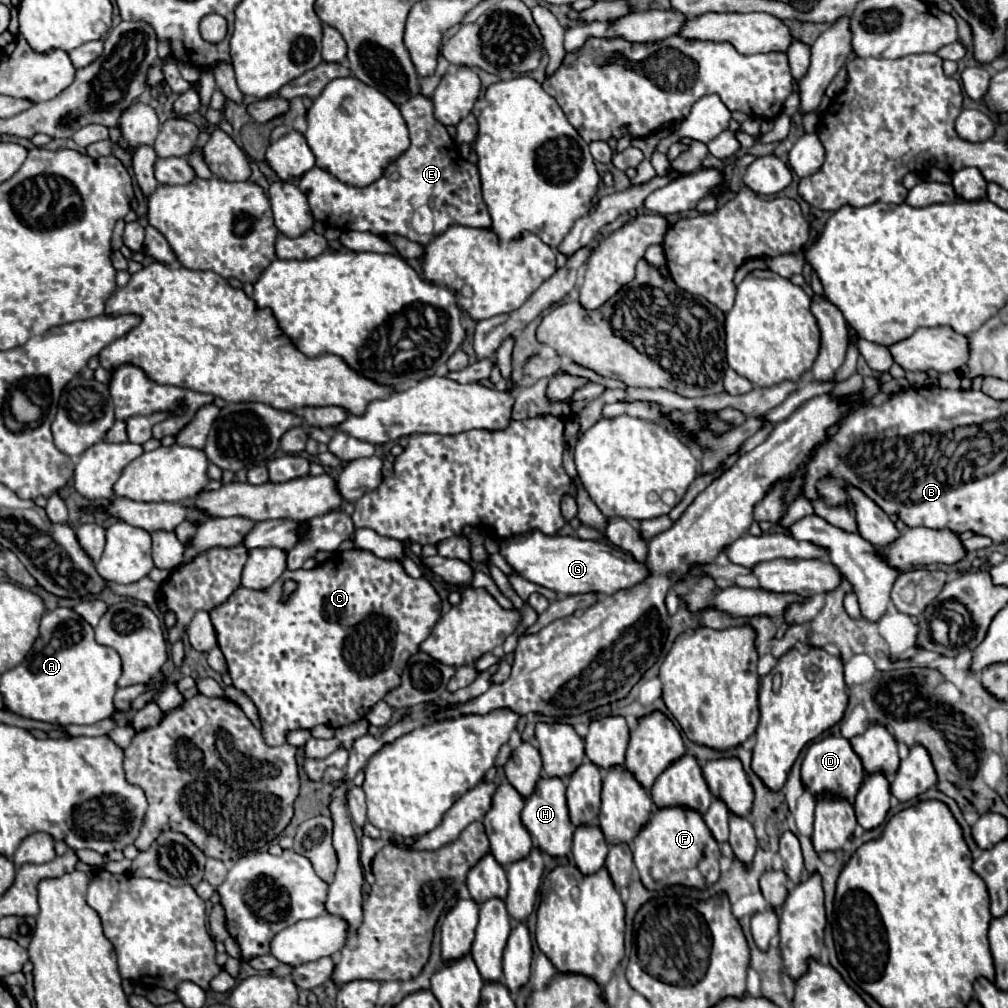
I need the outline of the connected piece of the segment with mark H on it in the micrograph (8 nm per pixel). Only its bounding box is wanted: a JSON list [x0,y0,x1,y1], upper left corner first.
[521,777,573,857]

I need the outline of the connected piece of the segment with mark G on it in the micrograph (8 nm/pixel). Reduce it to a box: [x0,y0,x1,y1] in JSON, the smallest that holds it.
[499,531,651,595]

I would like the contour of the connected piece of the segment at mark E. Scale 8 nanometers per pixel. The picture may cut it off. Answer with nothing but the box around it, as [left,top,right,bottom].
[299,95,491,245]

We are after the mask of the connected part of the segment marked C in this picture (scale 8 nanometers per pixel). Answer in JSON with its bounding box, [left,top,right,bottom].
[209,549,441,747]

